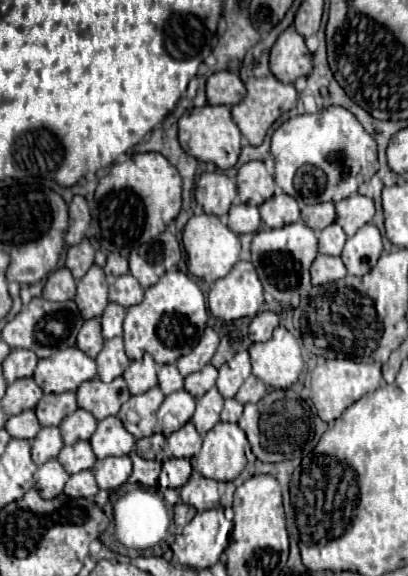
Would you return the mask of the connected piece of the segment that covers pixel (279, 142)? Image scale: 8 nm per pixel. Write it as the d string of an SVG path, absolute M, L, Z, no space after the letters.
M327 106L315 114L301 114L283 122L271 138L271 156L275 158L275 185L295 198L299 196L293 188L293 176L299 166L313 164L321 168L327 176L323 192L325 202L337 202L355 192L367 196L367 186L361 184L371 182L379 170L377 144L373 136L367 134L359 120L341 106Z

